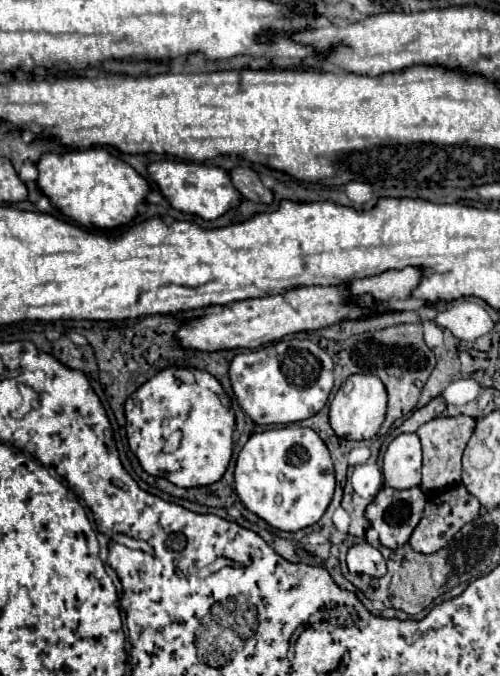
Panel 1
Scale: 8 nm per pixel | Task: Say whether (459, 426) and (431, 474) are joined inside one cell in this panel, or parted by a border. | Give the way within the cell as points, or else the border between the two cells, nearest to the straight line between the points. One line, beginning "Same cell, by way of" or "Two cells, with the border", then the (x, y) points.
Same cell, by way of (442, 443), (435, 465)

